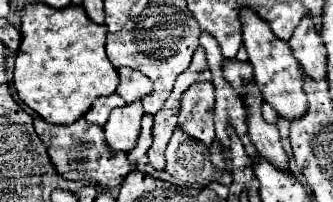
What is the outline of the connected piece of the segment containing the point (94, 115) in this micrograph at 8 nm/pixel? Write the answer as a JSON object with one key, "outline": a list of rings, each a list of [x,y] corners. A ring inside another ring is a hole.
{"outline":[[[108,95],[108,97],[98,97],[94,103],[92,103],[92,107],[90,107],[90,111],[84,115],[90,123],[96,123],[96,125],[104,125],[106,123],[106,119],[108,119],[108,115],[110,115],[110,111],[112,109],[116,109],[116,107],[122,107],[124,105],[124,99],[120,97],[120,95]]]}

